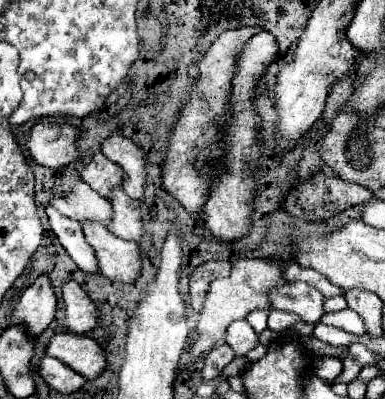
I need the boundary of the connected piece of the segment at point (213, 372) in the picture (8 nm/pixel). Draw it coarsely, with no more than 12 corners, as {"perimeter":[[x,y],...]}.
{"perimeter":[[227,344],[205,358],[203,378],[217,378],[233,358]]}

